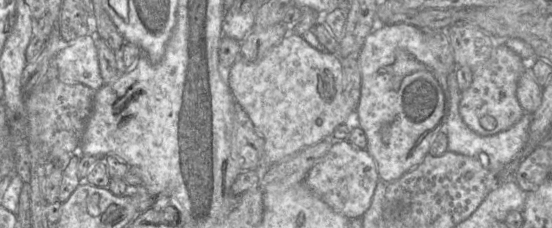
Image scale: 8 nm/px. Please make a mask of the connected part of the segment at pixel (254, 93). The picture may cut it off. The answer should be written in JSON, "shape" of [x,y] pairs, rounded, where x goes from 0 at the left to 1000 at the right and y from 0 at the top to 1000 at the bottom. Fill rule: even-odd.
{"shape":[[[529,140],[469,268],[453,272],[431,250],[413,307],[413,373],[426,447],[446,487],[478,610],[476,715],[486,728],[587,610],[598,610],[605,566],[616,544],[636,535],[643,500],[641,482],[630,474],[623,421],[618,254],[592,224],[572,219],[545,154]]]}

